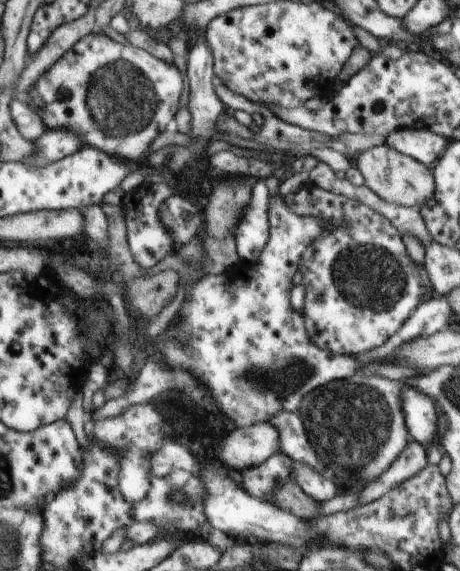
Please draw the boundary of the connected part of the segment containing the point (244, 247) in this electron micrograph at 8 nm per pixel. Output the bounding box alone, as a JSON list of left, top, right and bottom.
[235,180,269,262]

